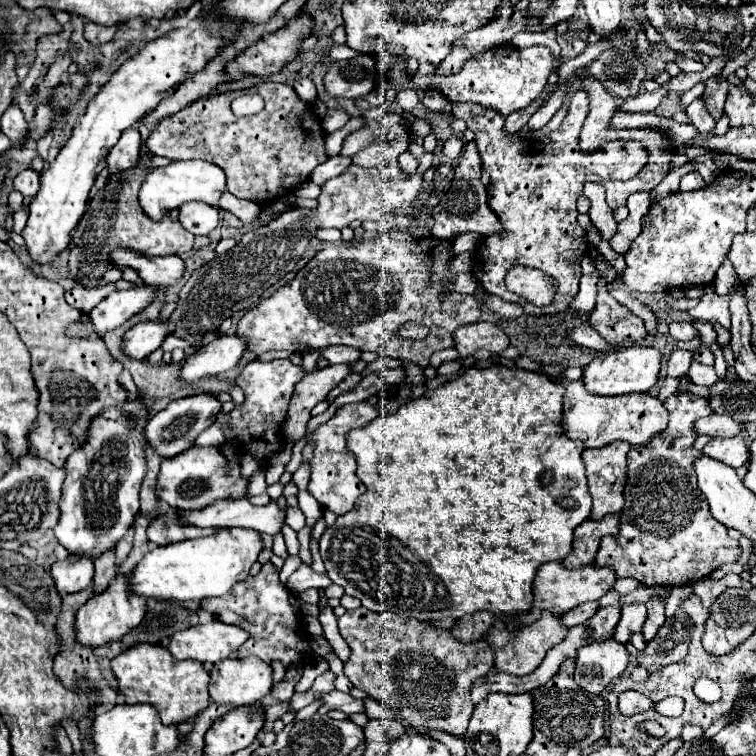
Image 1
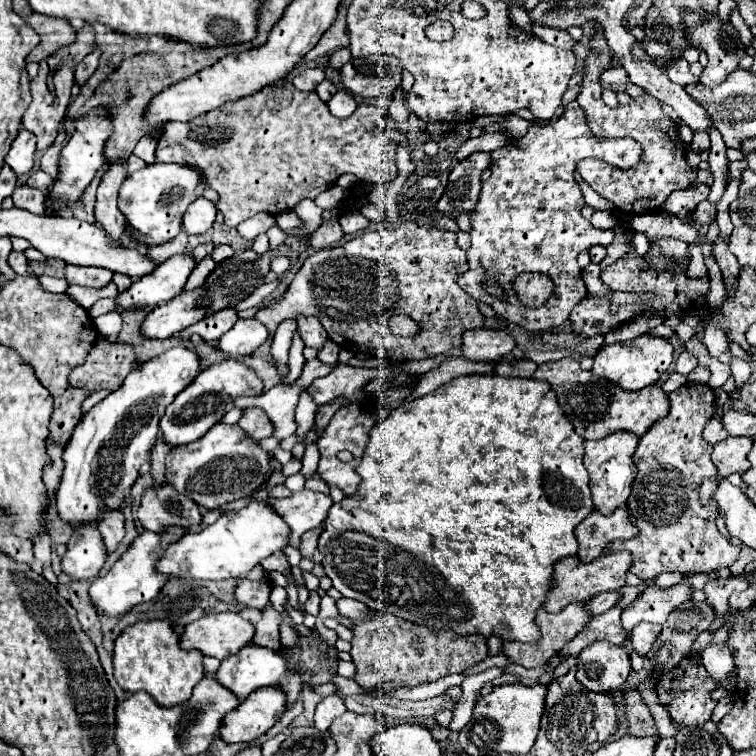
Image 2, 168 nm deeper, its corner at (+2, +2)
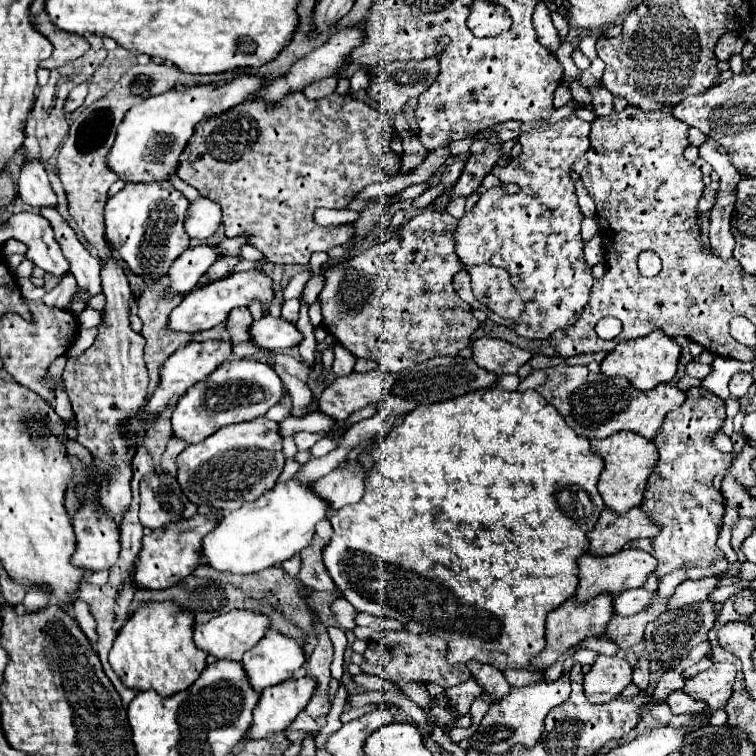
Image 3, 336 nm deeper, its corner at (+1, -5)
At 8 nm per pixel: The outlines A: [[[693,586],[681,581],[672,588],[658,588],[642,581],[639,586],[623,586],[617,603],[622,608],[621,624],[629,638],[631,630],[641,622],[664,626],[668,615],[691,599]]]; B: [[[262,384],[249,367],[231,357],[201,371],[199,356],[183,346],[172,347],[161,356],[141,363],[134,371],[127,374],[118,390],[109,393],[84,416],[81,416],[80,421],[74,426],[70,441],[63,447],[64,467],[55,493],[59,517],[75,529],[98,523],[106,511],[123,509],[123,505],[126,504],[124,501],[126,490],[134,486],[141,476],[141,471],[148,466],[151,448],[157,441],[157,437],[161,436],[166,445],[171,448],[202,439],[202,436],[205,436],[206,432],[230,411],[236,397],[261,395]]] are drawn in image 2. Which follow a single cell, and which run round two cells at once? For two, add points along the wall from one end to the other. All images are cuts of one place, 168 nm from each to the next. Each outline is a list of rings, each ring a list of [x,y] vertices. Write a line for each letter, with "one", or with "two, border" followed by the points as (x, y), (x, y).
A: two, border (648, 586), (635, 598), (622, 608)
B: two, border (201, 371), (173, 398), (163, 411), (158, 423), (160, 435)

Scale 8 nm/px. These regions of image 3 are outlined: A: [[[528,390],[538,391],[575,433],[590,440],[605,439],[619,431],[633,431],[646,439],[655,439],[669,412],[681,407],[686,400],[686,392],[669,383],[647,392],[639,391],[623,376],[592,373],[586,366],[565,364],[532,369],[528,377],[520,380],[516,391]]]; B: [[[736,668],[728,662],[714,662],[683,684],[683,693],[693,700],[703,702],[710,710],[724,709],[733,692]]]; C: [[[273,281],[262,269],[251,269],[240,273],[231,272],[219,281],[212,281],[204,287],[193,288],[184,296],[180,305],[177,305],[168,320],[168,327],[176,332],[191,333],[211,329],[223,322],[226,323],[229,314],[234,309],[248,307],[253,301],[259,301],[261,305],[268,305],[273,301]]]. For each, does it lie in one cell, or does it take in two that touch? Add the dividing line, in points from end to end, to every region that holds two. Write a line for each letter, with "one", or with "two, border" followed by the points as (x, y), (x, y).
A: one
B: one
C: one

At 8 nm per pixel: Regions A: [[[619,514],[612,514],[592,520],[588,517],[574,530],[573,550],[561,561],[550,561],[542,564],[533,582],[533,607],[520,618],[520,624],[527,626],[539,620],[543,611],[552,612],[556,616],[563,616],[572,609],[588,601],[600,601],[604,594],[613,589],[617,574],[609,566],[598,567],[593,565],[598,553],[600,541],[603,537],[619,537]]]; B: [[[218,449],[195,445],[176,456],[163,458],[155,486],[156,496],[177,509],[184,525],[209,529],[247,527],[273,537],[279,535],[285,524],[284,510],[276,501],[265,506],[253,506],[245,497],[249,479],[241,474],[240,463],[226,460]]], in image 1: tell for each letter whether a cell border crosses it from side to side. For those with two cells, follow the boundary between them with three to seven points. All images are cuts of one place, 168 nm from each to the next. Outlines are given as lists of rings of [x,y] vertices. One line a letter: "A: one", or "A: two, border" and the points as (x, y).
A: two, border (561, 561), (568, 568), (586, 564), (592, 565)
B: two, border (245, 497), (235, 499), (223, 498), (200, 509), (179, 509), (177, 511)

